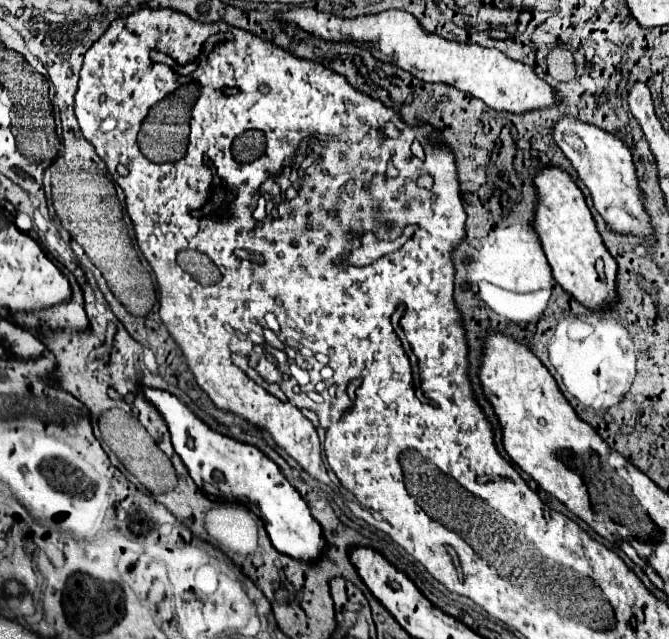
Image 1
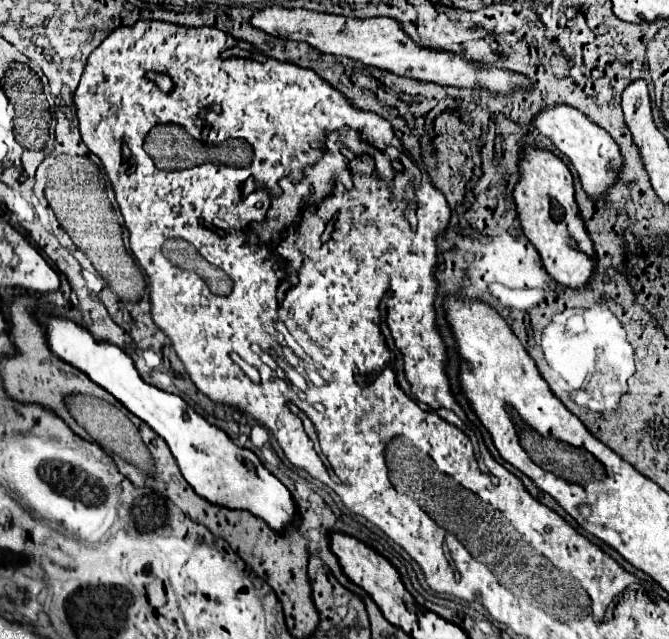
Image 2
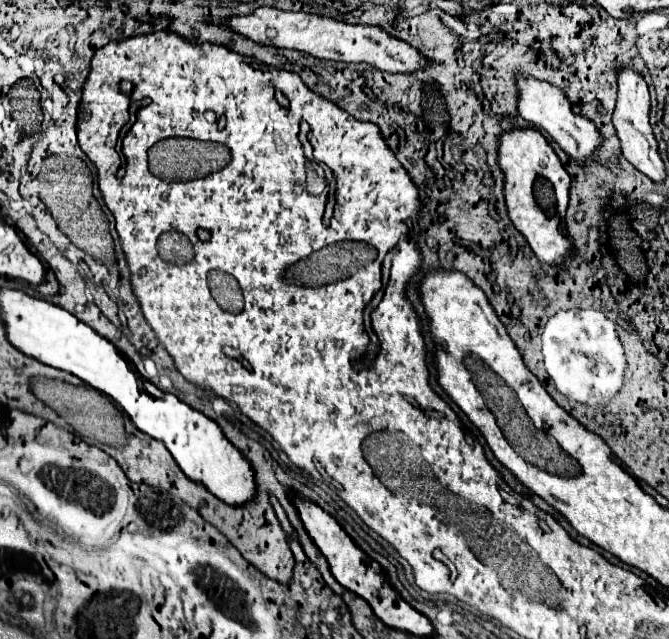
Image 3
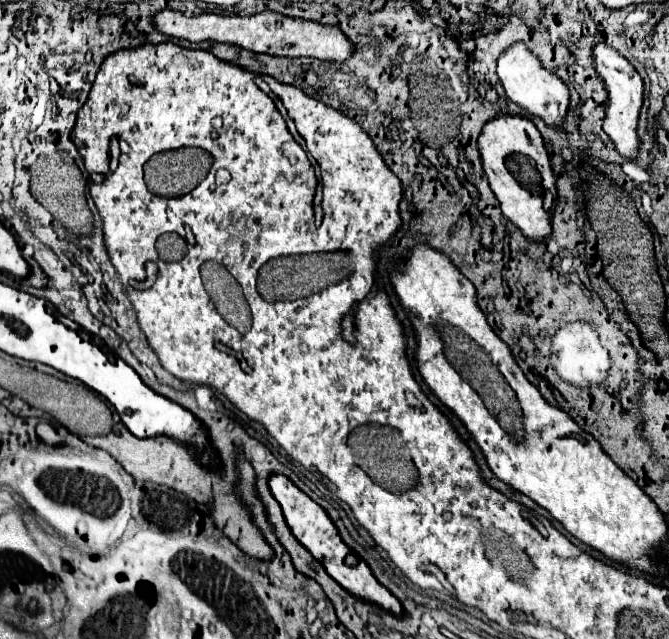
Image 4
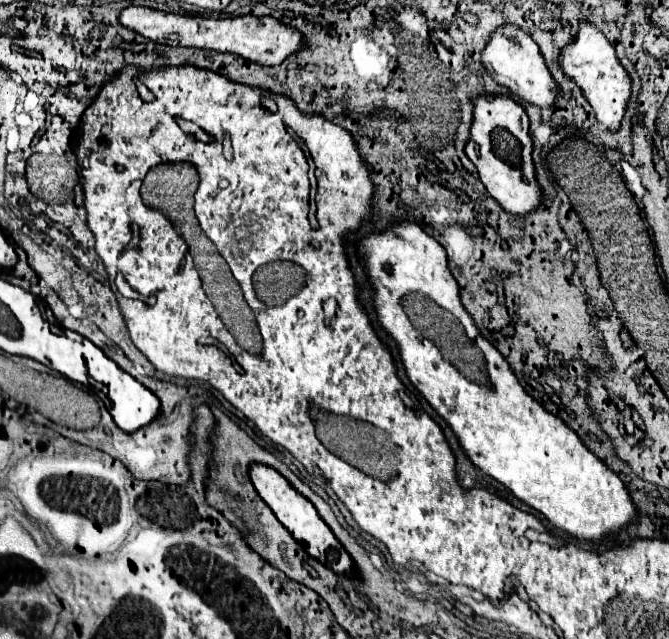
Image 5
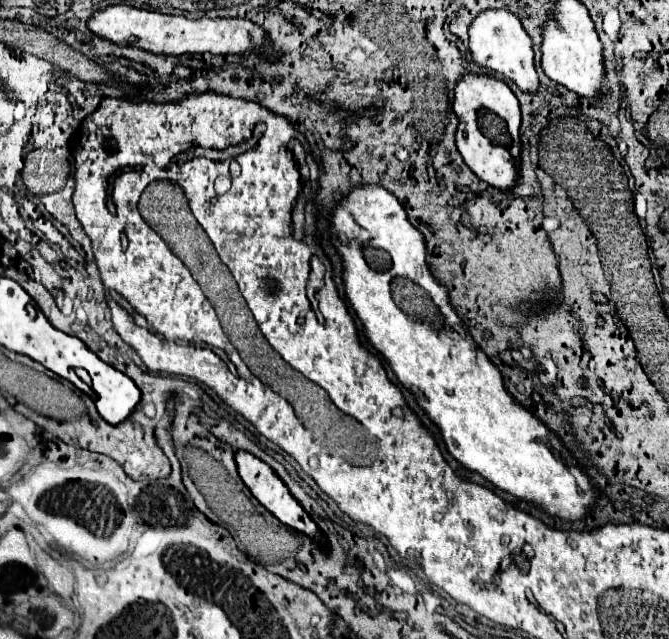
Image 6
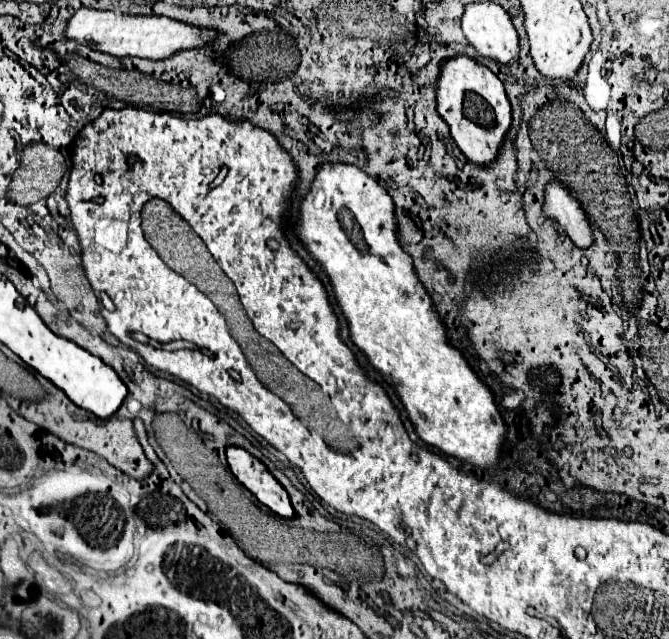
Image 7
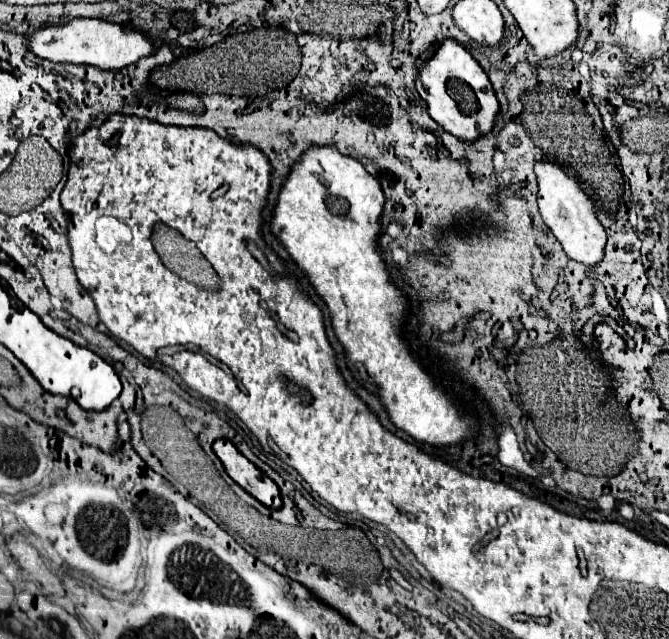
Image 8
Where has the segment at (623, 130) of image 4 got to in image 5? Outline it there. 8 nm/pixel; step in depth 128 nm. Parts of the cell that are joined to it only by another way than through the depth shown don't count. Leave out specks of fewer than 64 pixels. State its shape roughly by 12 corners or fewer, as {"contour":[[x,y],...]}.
{"contour":[[592,24],[558,56],[602,126],[616,132],[630,76]]}

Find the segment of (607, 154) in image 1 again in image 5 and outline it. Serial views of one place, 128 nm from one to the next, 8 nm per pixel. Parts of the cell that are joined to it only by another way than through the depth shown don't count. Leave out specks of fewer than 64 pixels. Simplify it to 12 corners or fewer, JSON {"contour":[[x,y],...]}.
{"contour":[[502,24],[482,50],[498,84],[548,108],[558,86],[536,42]]}

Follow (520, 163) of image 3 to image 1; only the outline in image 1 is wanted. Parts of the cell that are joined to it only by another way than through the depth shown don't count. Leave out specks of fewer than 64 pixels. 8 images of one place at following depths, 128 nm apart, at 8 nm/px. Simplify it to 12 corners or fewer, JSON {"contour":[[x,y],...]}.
{"contour":[[558,166],[534,176],[534,232],[554,280],[588,308],[616,298],[580,188]]}

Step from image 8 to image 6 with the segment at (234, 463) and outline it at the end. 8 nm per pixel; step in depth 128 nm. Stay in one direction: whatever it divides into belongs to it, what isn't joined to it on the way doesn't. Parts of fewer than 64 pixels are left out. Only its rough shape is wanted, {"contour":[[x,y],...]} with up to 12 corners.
{"contour":[[236,452],[242,482],[282,524],[322,542],[316,522],[260,458]]}

